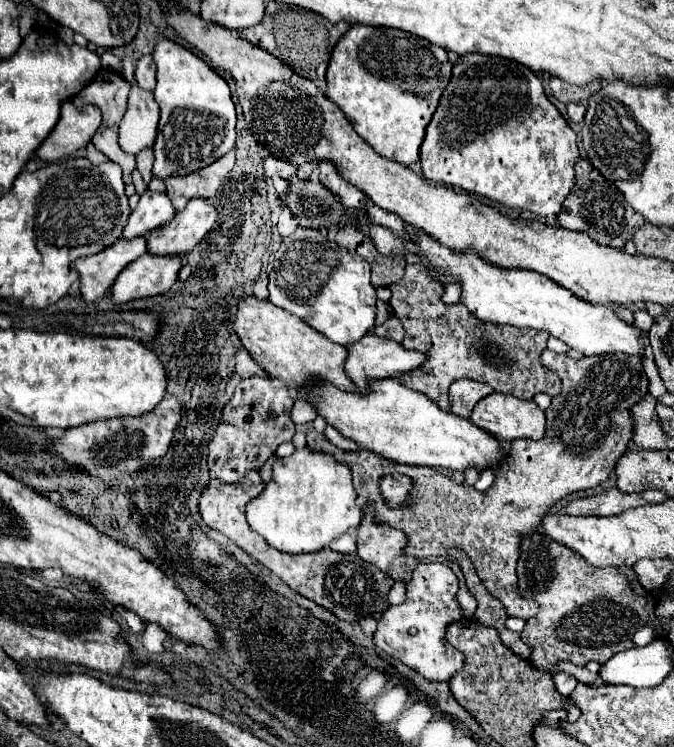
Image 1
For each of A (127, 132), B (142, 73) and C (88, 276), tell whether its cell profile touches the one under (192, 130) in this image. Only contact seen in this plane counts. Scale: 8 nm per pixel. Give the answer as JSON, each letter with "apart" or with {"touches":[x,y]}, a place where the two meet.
{"A":{"touches":[158,120]},"B":{"touches":[155,72]},"C":"apart"}

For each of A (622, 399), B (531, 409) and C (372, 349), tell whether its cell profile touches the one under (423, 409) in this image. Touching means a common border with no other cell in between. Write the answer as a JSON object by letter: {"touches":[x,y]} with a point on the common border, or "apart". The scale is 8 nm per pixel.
{"A":{"touches":[403,463]},"B":{"touches":[487,431]},"C":{"touches":[375,381]}}

